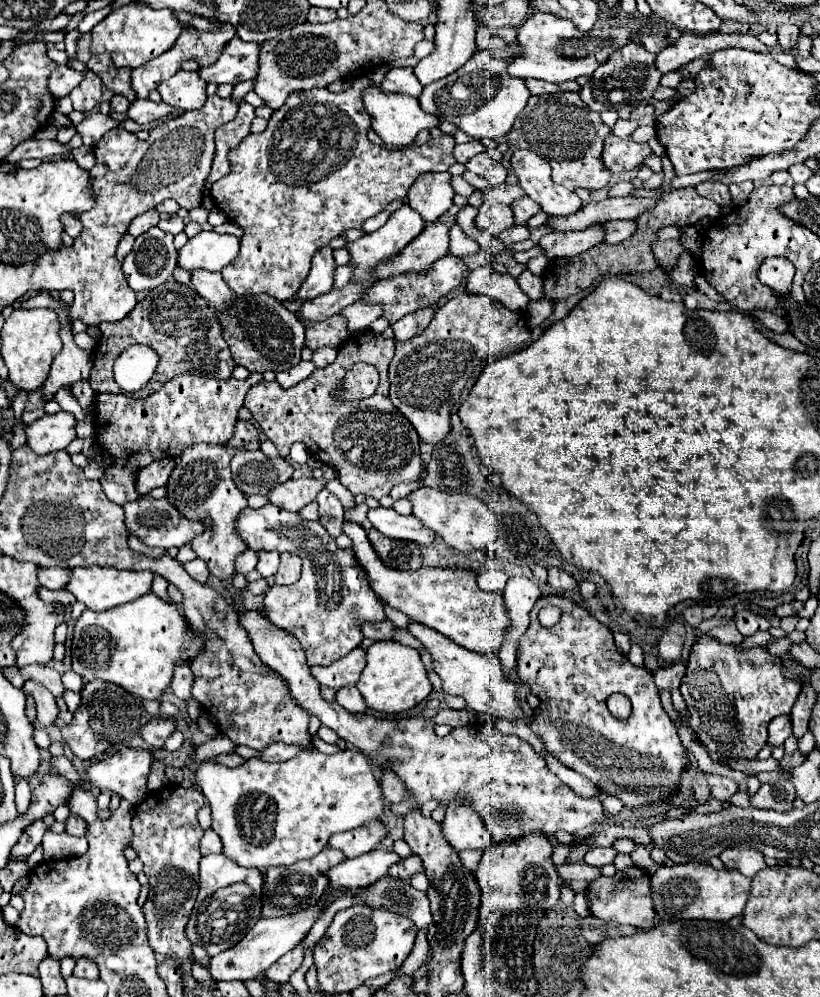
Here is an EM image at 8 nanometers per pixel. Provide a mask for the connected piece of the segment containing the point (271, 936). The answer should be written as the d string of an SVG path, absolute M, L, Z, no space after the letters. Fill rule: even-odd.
M318 902L314 908L308 908L304 912L296 912L292 916L284 918L260 918L254 928L232 948L216 954L210 958L210 974L214 980L254 980L264 976L270 964L274 964L284 952L292 950L300 940L308 934L308 928L312 928L314 920L320 918L320 906Z

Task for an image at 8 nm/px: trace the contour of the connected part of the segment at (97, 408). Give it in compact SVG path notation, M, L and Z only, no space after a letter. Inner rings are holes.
M254 372L246 380L214 380L202 376L176 376L168 380L158 392L150 394L146 400L134 400L126 394L96 394L94 400L94 424L96 424L96 444L106 452L112 462L104 468L100 484L108 500L116 504L126 504L140 494L136 492L136 474L160 458L176 458L184 448L194 444L226 444L234 432L238 420L238 410L244 404L248 390L258 384L260 376Z

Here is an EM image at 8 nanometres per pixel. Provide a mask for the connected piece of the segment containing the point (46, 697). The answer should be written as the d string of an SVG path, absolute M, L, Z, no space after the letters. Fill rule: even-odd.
M28 680L22 690L24 690L24 692L32 692L34 700L36 700L36 708L38 708L38 722L40 722L44 728L54 726L54 722L56 722L56 718L58 718L58 714L60 714L58 706L56 706L54 694L52 694L48 688L44 688L42 684L32 682L32 680Z

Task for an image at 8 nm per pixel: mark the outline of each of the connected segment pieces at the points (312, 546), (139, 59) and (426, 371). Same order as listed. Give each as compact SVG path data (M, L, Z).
M266 504L256 510L246 508L240 512L236 532L254 552L278 550L294 552L302 558L300 580L292 586L274 584L268 594L264 594L264 608L270 622L286 628L300 640L308 666L328 666L340 660L364 640L362 624L386 620L384 602L372 590L368 574L358 564L354 552L336 548L334 538L320 522L306 522L294 512Z
M130 2L122 8L112 10L100 24L92 28L92 54L110 52L112 62L128 68L138 68L148 60L164 54L174 46L182 32L182 22L176 18L174 10L154 10L144 2Z
M460 294L448 300L436 310L430 326L408 344L396 344L396 354L390 362L390 400L392 404L412 422L422 442L440 442L450 430L450 410L454 404L464 400L480 374L482 362L488 356L502 356L504 352L518 352L530 344L530 328L526 314L512 312L490 296Z

